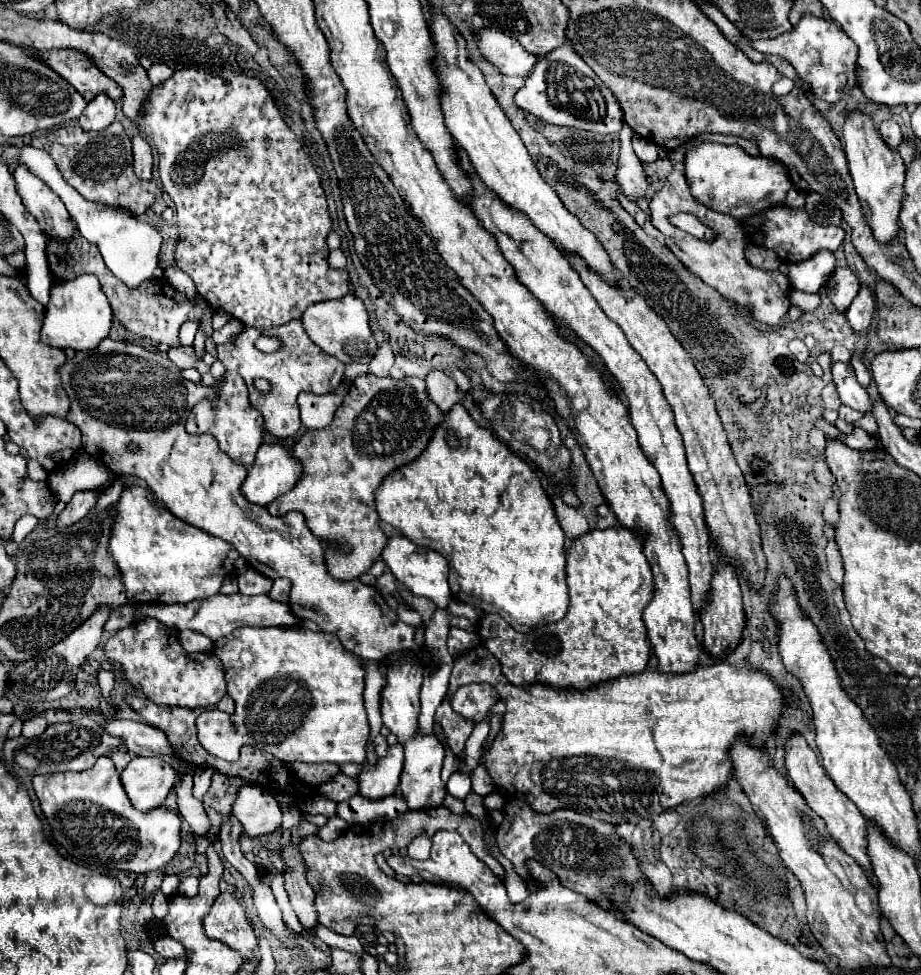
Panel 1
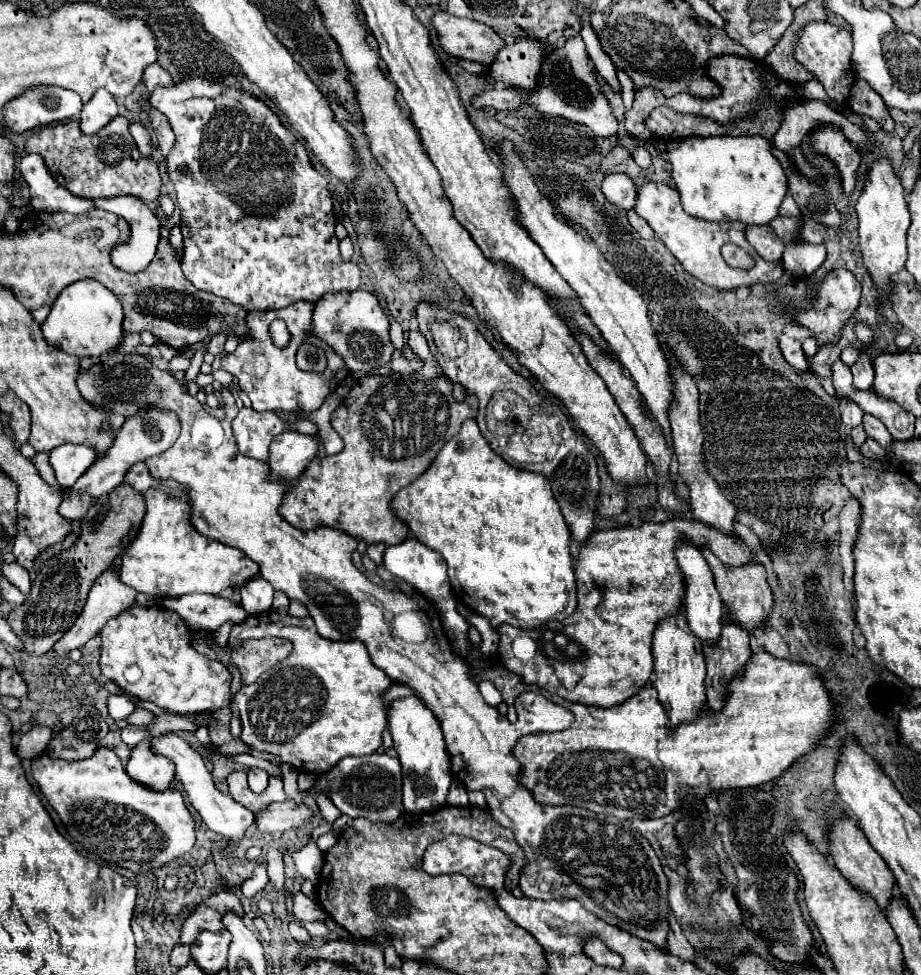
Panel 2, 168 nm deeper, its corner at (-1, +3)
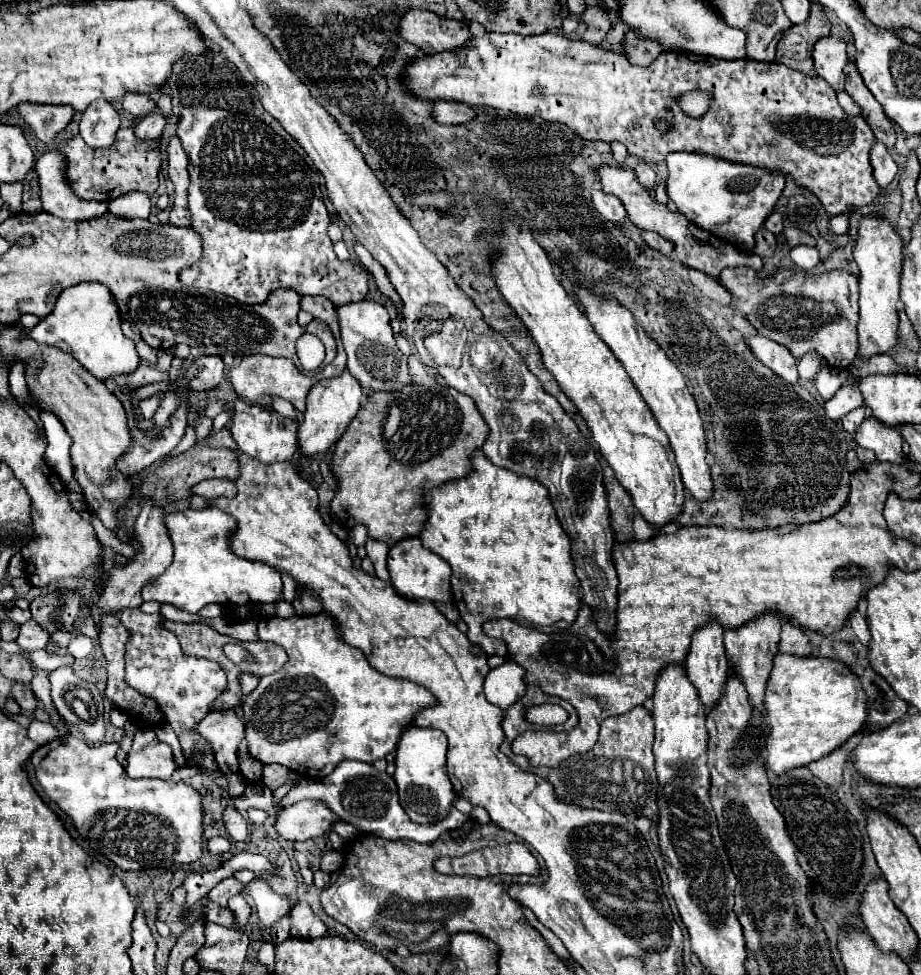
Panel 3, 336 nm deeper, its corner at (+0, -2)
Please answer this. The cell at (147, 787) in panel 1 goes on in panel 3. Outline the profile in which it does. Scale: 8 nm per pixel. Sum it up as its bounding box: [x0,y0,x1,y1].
[127,728,175,778]

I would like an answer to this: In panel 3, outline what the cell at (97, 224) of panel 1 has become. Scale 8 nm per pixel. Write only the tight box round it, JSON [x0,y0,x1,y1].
[109,192,151,218]

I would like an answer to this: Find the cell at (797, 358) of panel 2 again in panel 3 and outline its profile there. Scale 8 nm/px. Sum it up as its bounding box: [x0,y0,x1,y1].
[745,334,799,384]

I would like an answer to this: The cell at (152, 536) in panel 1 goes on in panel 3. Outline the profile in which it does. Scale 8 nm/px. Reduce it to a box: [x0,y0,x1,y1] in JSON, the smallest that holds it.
[143,510,283,612]

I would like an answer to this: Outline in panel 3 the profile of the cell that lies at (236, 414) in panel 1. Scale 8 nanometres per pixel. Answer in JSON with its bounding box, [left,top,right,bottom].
[231,404,299,464]

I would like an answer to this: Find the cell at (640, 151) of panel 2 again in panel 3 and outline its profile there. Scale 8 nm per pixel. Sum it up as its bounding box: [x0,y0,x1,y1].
[635,162,657,192]

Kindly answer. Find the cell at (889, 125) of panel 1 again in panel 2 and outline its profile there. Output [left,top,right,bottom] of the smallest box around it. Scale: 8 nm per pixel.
[848,81,894,131]

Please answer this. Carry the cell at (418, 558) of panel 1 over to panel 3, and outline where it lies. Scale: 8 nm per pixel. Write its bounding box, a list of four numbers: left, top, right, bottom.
[389,536,451,602]

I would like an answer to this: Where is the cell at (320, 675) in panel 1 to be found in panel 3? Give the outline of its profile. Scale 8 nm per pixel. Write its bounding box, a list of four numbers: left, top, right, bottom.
[243,612,437,778]

